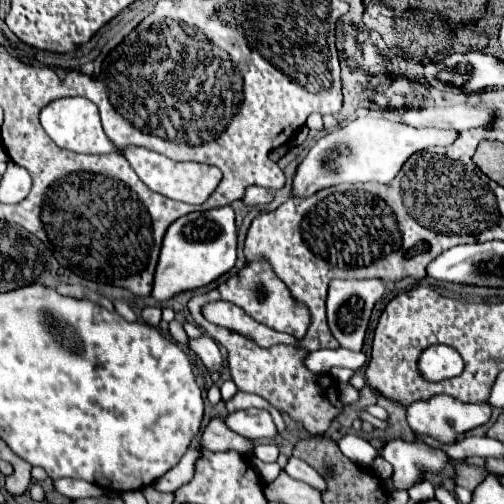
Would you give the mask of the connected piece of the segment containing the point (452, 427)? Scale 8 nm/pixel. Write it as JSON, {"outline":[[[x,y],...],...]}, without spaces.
{"outline":[[[434,396],[426,402],[414,402],[408,408],[408,422],[410,428],[422,434],[428,434],[442,444],[452,444],[456,440],[456,434],[464,434],[476,426],[482,426],[490,420],[490,404],[464,404],[452,396]]]}

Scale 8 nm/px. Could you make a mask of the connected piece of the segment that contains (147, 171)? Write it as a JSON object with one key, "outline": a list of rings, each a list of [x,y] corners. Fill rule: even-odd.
{"outline":[[[130,146],[124,150],[126,160],[132,164],[132,168],[138,172],[138,178],[152,190],[166,198],[180,200],[186,204],[202,204],[208,200],[208,196],[218,188],[222,180],[222,172],[216,166],[200,164],[200,162],[174,162],[162,154],[156,154],[146,148]]]}

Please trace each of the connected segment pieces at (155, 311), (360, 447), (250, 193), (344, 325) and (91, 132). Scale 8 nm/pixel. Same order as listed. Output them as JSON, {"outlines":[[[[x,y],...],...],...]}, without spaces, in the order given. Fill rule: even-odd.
{"outlines":[[[[152,306],[152,308],[144,308],[144,310],[142,310],[142,320],[144,320],[146,324],[150,324],[150,326],[158,326],[158,322],[162,320],[162,316],[160,316],[160,308],[156,308],[156,306]]],[[[346,434],[338,442],[338,446],[340,446],[344,456],[348,456],[354,464],[360,464],[362,468],[370,468],[372,460],[378,455],[378,452],[371,444],[368,444],[364,438],[356,436],[356,434]]],[[[250,186],[242,200],[246,204],[270,204],[272,198],[274,198],[272,190],[266,190],[266,188],[260,188],[260,186]]],[[[332,280],[330,288],[328,288],[326,312],[328,312],[330,332],[338,340],[340,346],[352,348],[352,350],[362,350],[372,306],[382,294],[384,294],[382,280]]],[[[65,97],[51,102],[40,112],[40,123],[46,130],[46,134],[62,148],[74,150],[74,152],[84,152],[84,154],[106,154],[114,152],[114,144],[108,140],[108,136],[102,130],[100,116],[96,104],[82,97]]]]}

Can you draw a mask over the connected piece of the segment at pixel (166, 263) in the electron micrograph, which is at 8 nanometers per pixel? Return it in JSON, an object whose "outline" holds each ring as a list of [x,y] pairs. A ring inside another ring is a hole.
{"outline":[[[230,206],[212,208],[206,212],[190,212],[170,224],[156,268],[152,296],[156,300],[168,300],[182,290],[194,290],[222,274],[230,272],[236,264],[236,222]]]}

